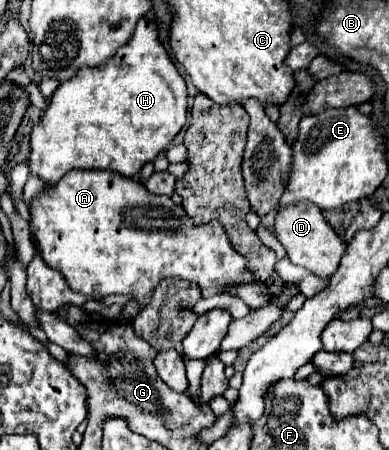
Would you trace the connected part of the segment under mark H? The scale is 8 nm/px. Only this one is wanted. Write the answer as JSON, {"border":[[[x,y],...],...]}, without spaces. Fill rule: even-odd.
{"border":[[[140,18],[136,28],[134,28],[134,34],[132,38],[128,40],[128,44],[124,44],[112,58],[108,58],[106,62],[98,64],[98,66],[82,66],[78,70],[78,74],[74,74],[70,80],[62,82],[58,86],[58,90],[52,94],[52,100],[46,108],[46,112],[42,114],[42,120],[34,126],[32,130],[32,138],[30,138],[30,146],[34,148],[34,152],[30,152],[30,174],[34,176],[40,176],[44,182],[58,182],[58,178],[62,178],[66,172],[70,170],[110,170],[110,172],[116,172],[120,176],[126,176],[126,178],[134,178],[142,166],[146,162],[152,162],[172,140],[174,136],[184,128],[186,124],[186,112],[188,112],[188,92],[186,92],[186,82],[184,78],[178,74],[174,62],[170,60],[166,48],[160,44],[158,40],[158,24],[148,20],[148,18]]]}

